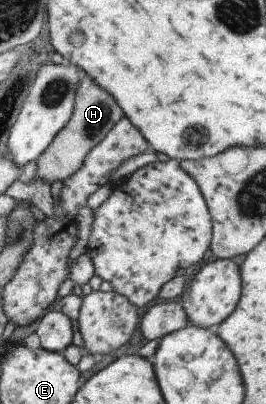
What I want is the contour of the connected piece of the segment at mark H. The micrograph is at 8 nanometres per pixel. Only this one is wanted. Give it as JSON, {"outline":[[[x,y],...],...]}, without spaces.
{"outline":[[[87,75],[83,76],[77,82],[75,100],[73,100],[73,114],[71,114],[69,122],[57,132],[41,156],[36,158],[37,171],[32,180],[41,180],[41,182],[50,185],[53,182],[63,182],[65,178],[75,174],[81,168],[87,152],[100,140],[103,140],[105,134],[114,127],[114,124],[121,117],[123,117],[123,113],[113,102],[113,98],[109,94],[105,94],[103,88],[99,88],[95,82],[91,82],[91,78]]]}

